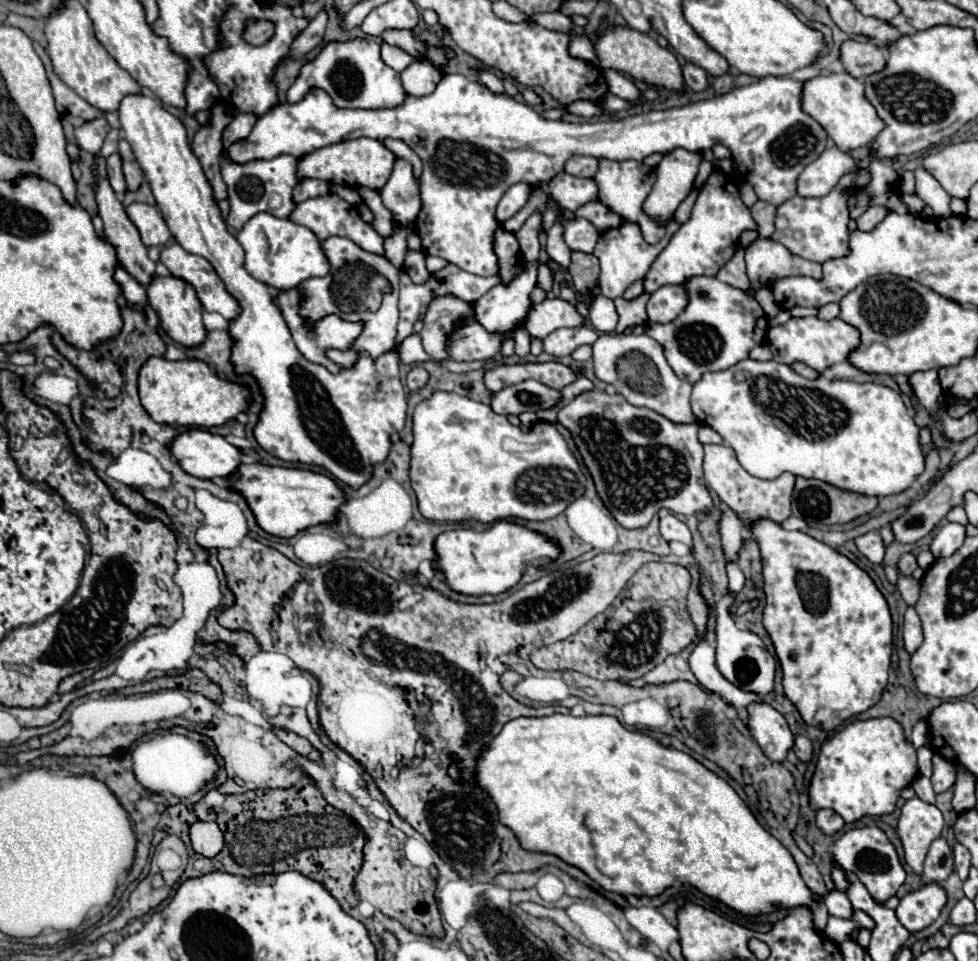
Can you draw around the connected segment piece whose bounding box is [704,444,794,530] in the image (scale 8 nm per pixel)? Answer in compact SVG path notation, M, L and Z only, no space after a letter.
M718 444L718 446L704 446L704 478L706 484L718 494L718 498L730 506L736 516L742 520L744 528L748 530L754 522L758 520L774 520L782 524L790 516L790 500L792 500L792 490L794 490L794 476L790 472L784 472L776 480L760 480L750 476L736 460L736 454L730 446Z

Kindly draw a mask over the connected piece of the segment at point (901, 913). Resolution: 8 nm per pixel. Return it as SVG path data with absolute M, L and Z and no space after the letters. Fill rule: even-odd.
M930 882L906 894L900 900L900 906L896 908L896 916L910 932L920 932L938 918L944 904L946 904L946 892L938 884Z

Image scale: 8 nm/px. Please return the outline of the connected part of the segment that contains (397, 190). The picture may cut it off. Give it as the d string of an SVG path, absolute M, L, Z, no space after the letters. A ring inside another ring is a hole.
M398 158L392 170L392 176L380 190L384 206L394 214L398 224L412 224L420 214L420 180L412 172L412 164L408 160Z

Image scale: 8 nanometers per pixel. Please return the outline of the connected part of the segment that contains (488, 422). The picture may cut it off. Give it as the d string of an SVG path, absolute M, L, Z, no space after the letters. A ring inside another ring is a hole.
M434 392L428 400L422 400L416 410L414 410L414 442L412 442L412 464L410 464L410 480L412 480L412 488L416 492L416 498L418 498L418 508L420 508L420 514L428 520L436 520L436 522L462 522L462 520L478 520L478 522L484 522L484 524L490 524L490 522L496 522L496 520L504 520L504 518L524 518L524 520L548 520L548 518L554 518L558 514L564 512L564 508L568 508L568 504L572 504L572 500L578 500L584 490L586 490L586 476L582 472L582 466L580 462L576 460L576 456L572 454L572 450L568 448L564 436L556 430L554 424L550 422L544 422L544 420L538 420L528 432L522 432L518 426L512 426L506 416L500 416L500 414L494 414L492 408L488 404L482 404L482 402L474 402L466 396L458 396L458 394L450 394L450 392ZM510 438L516 440L516 442L522 442L524 444L524 450L522 452L512 452L510 448Z

